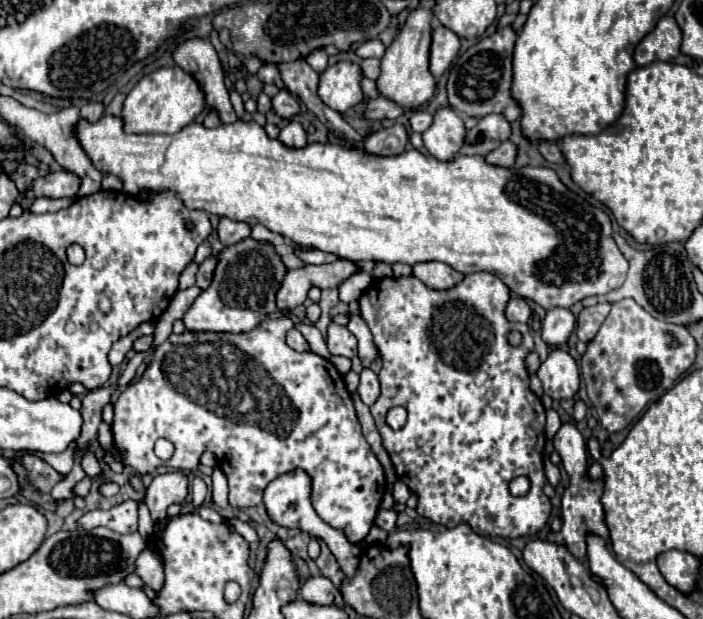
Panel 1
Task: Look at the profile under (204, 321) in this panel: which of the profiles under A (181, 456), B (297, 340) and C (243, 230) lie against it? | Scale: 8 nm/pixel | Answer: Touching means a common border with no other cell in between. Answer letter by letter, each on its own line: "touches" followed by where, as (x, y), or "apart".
A: touches (227, 331)
B: apart
C: touches (237, 242)

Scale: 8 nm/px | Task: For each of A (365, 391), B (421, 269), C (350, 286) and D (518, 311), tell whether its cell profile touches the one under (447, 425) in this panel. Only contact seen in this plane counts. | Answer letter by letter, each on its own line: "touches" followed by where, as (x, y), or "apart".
A: touches (380, 390)
B: touches (434, 288)
C: touches (366, 288)
D: touches (507, 318)

